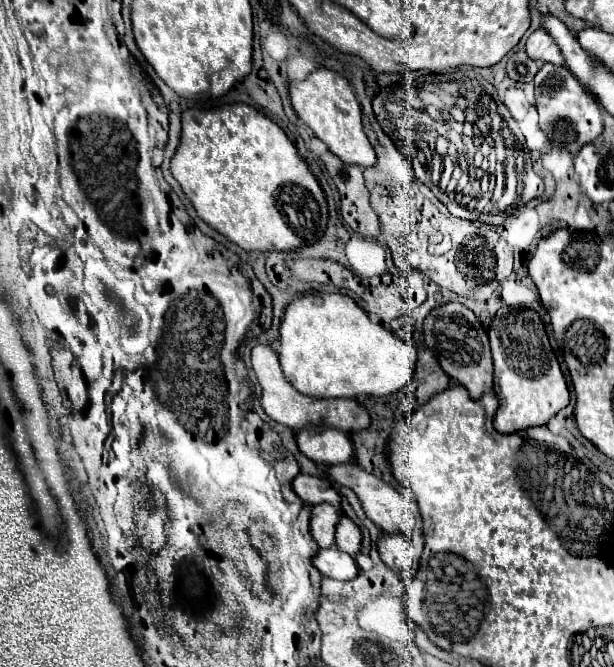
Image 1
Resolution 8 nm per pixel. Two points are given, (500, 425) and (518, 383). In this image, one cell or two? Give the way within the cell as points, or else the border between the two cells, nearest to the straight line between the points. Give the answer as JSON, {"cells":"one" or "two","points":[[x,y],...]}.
{"cells":"one","points":[[512,405]]}

